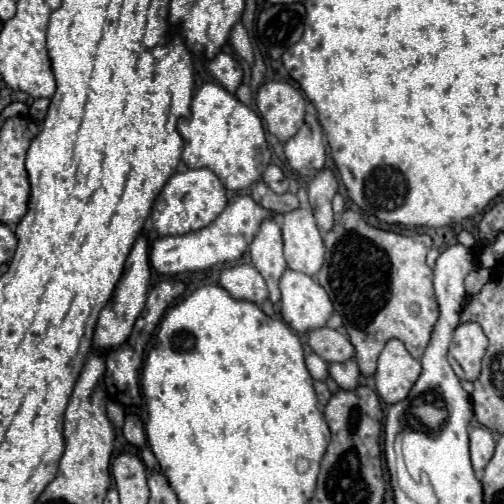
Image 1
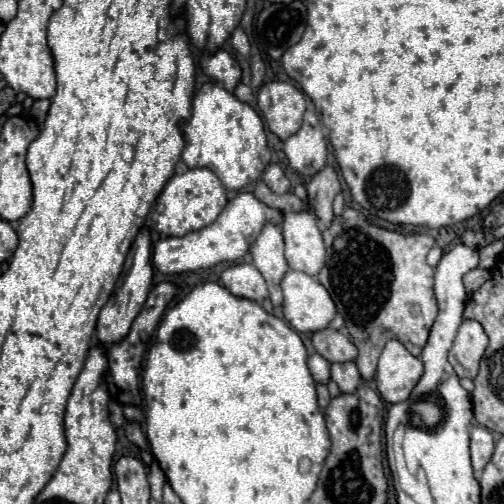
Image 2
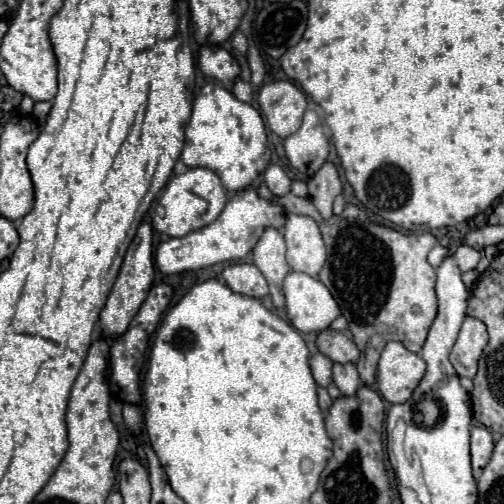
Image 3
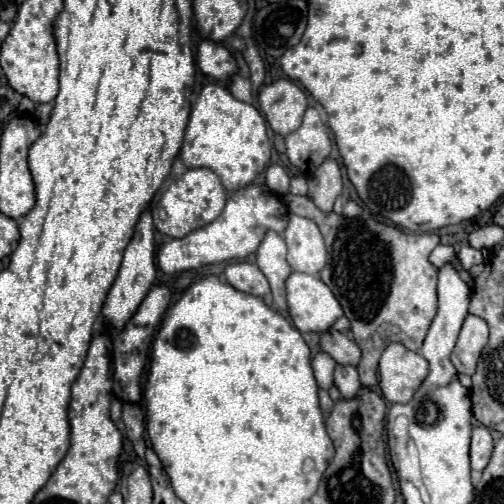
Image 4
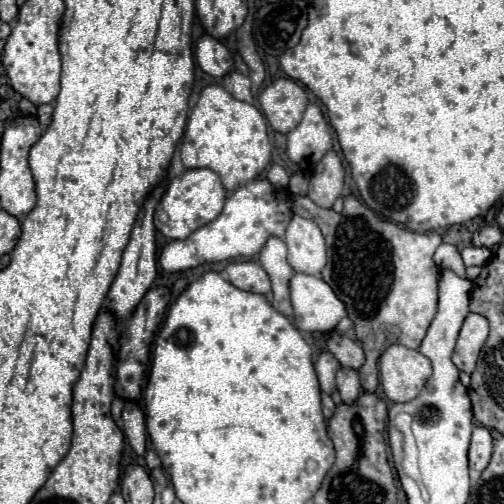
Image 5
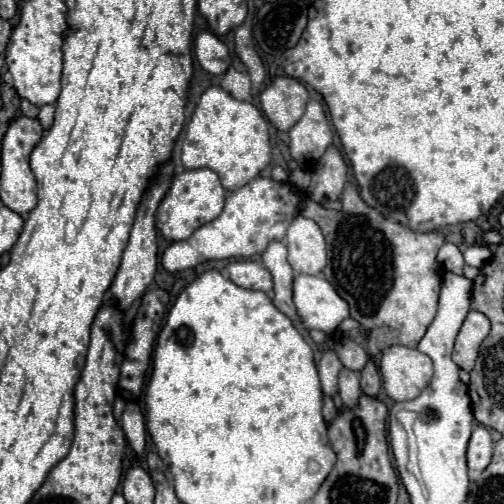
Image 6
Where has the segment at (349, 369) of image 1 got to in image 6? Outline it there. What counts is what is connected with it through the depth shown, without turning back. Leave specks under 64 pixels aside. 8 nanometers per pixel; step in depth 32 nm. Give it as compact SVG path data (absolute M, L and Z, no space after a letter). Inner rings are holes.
M342 368L340 374L338 374L338 390L340 390L340 396L342 396L344 406L356 404L356 400L358 400L360 394L362 394L362 388L360 388L360 374L354 372L354 370Z

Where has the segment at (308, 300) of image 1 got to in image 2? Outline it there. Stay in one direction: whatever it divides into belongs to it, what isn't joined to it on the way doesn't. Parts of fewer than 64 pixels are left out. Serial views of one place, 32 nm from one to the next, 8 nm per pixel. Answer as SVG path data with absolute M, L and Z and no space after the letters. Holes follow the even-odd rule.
M288 270L282 278L284 320L298 332L314 332L328 326L336 314L336 306L326 288L312 276Z

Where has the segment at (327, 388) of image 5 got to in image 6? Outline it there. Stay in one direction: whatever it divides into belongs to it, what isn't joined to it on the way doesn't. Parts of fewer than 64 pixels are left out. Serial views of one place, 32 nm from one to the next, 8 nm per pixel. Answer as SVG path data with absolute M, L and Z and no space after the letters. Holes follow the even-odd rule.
M332 350L324 352L316 368L318 368L318 374L320 374L320 382L322 382L322 390L324 390L324 394L334 396L334 394L338 392L336 376L338 376L338 372L340 372L340 368L342 368L338 356L336 356Z

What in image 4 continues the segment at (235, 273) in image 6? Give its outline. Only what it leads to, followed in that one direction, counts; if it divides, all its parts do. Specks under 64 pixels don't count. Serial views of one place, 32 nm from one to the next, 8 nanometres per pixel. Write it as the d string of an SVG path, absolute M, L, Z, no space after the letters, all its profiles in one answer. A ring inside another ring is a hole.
M234 262L226 266L224 278L238 292L246 292L260 298L270 292L266 276L260 272L256 264L250 264L250 262Z

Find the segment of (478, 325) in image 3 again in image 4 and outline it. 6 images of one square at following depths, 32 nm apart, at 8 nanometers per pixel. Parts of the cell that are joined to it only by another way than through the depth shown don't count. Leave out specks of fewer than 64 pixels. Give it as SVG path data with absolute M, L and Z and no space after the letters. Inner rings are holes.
M466 316L458 342L452 350L452 364L458 374L472 376L476 372L476 362L480 358L482 348L488 342L488 326L478 316Z

